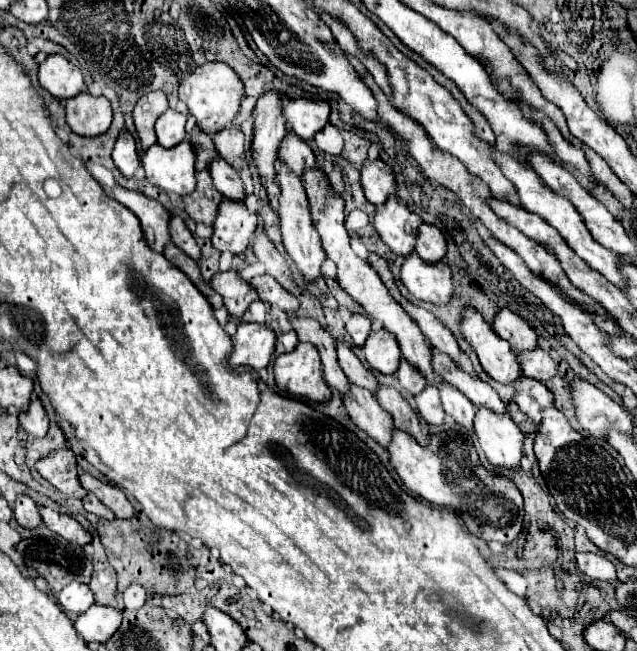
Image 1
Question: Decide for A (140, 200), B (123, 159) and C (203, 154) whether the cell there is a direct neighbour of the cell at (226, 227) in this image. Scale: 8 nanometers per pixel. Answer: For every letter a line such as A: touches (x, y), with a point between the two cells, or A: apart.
A: apart
B: apart
C: apart

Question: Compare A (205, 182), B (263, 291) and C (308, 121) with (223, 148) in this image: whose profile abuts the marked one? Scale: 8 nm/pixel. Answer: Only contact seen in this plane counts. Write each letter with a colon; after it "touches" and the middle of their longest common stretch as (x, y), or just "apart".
A: apart
B: apart
C: apart

